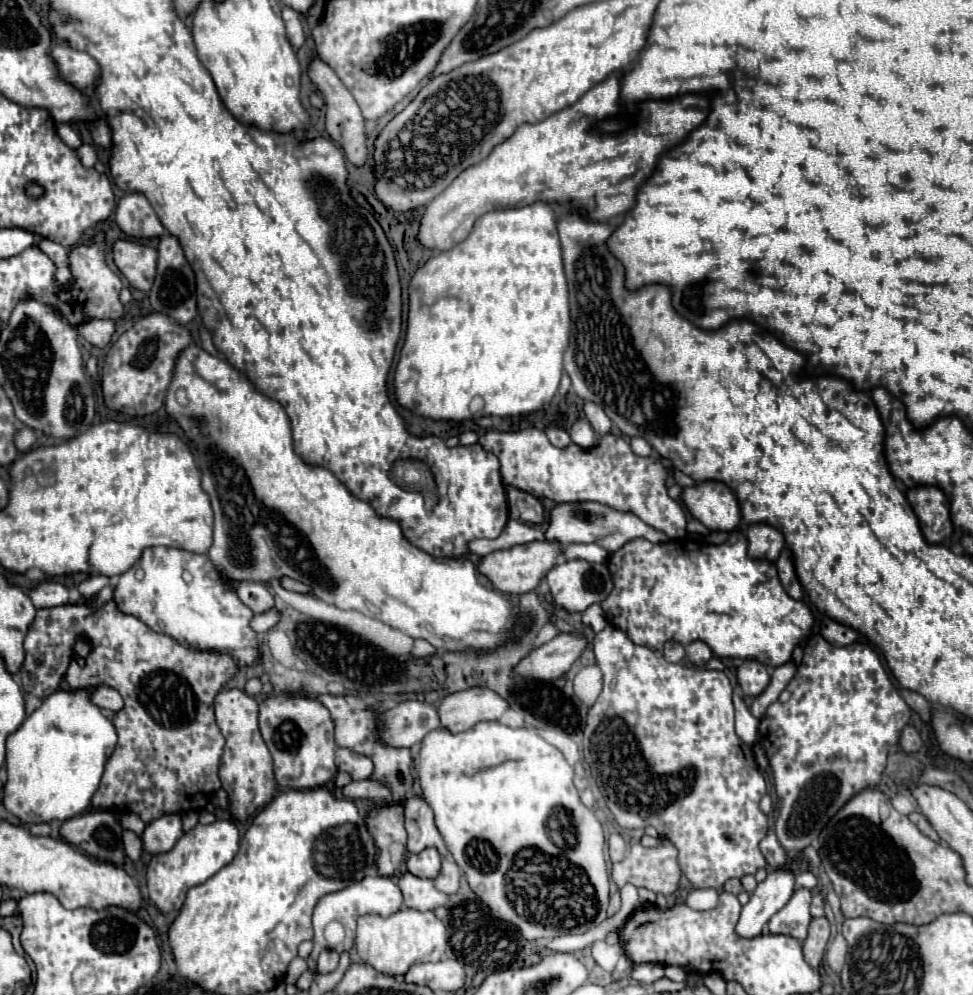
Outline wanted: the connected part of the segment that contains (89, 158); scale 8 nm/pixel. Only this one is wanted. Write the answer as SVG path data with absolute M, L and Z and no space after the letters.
M80 145L80 147L76 149L76 153L78 153L78 157L80 157L80 161L82 161L84 167L94 167L94 163L96 163L96 153L94 153L94 149L92 149L90 145Z

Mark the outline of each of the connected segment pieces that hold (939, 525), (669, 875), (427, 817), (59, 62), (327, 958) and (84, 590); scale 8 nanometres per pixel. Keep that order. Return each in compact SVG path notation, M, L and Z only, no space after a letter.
M938 487L906 489L906 499L914 507L928 543L942 543L952 533L950 499Z
M664 839L664 843L654 847L654 849L636 843L636 845L630 847L630 851L626 853L626 857L622 861L612 865L612 881L618 887L624 887L626 883L632 883L636 887L646 887L654 893L674 895L678 891L678 881L680 881L680 867L678 867L676 855L678 855L678 851L668 839Z
M422 797L406 799L406 831L408 831L408 853L418 853L426 847L436 847L440 855L446 855L444 839L434 825L434 813Z
M52 43L50 57L54 59L60 77L70 83L76 89L86 89L92 87L98 79L98 65L96 61L84 53L84 51L74 51L64 43Z
M322 951L318 957L316 969L318 969L318 973L324 975L324 973L332 973L336 969L336 965L338 965L338 953L336 951Z
M90 575L88 579L84 579L80 585L78 585L78 591L84 599L92 599L94 595L100 593L102 587L110 585L110 579L104 577L104 575Z

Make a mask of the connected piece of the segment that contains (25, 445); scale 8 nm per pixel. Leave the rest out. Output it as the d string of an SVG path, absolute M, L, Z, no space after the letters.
M24 427L20 433L16 433L16 447L18 451L30 451L32 445L36 443L36 433L30 427Z

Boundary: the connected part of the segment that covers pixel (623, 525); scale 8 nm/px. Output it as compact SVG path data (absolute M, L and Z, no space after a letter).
M592 501L558 503L550 511L548 529L544 531L544 535L550 541L556 539L562 547L568 547L570 543L596 543L596 545L600 545L606 551L616 551L618 547L622 547L622 543L628 543L630 539L636 539L636 537L644 537L650 543L664 543L666 541L666 535L662 531L652 529L642 519L638 519L634 513L616 511L616 509L608 507L608 505L592 503Z

